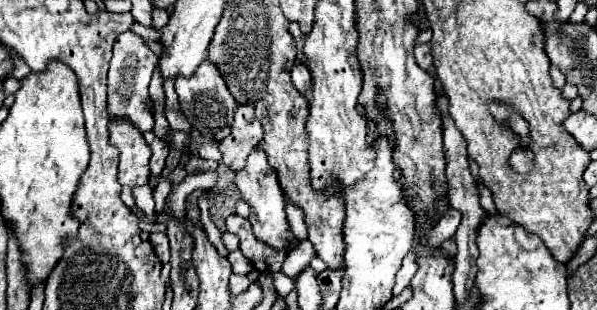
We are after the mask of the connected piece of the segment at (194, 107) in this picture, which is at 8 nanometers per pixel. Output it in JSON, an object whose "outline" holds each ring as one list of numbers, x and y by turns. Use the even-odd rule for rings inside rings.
{"outline":[[205,59,191,77,177,77,175,79,175,91,179,95,181,111,189,119,191,127,201,133,201,137,221,141,223,137,229,135,229,129,231,129,231,123,233,123,233,113,237,109,237,101,229,93,227,85,225,85,225,79,221,77,215,63]]}

